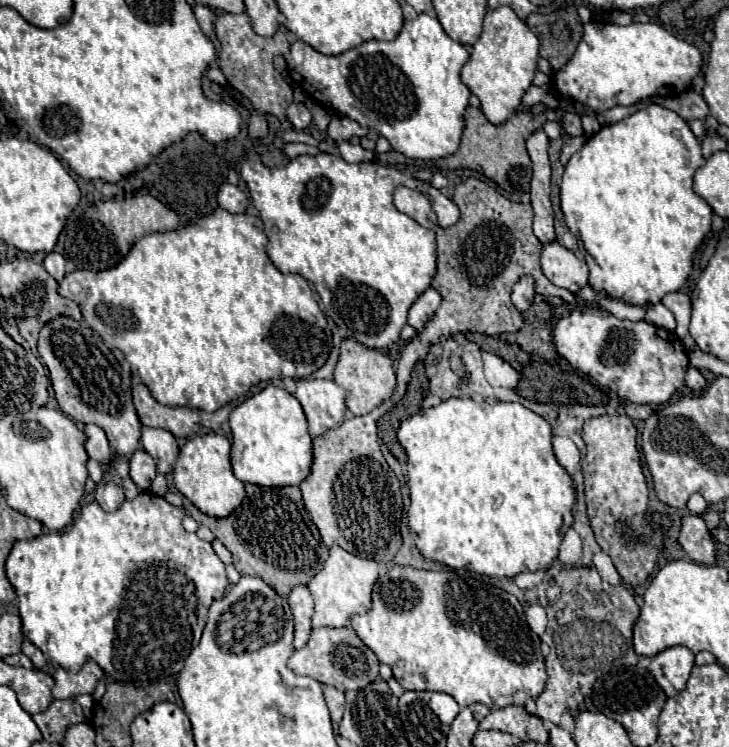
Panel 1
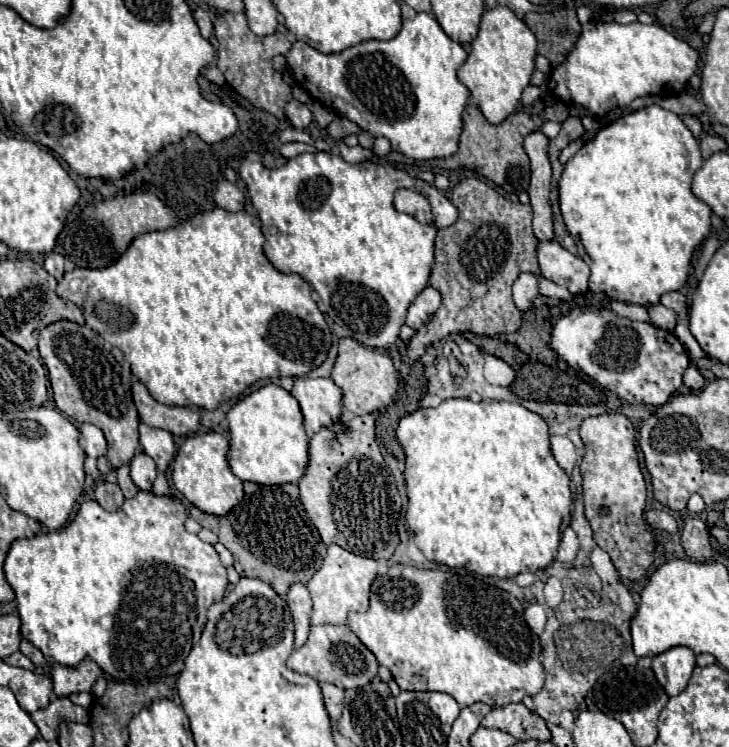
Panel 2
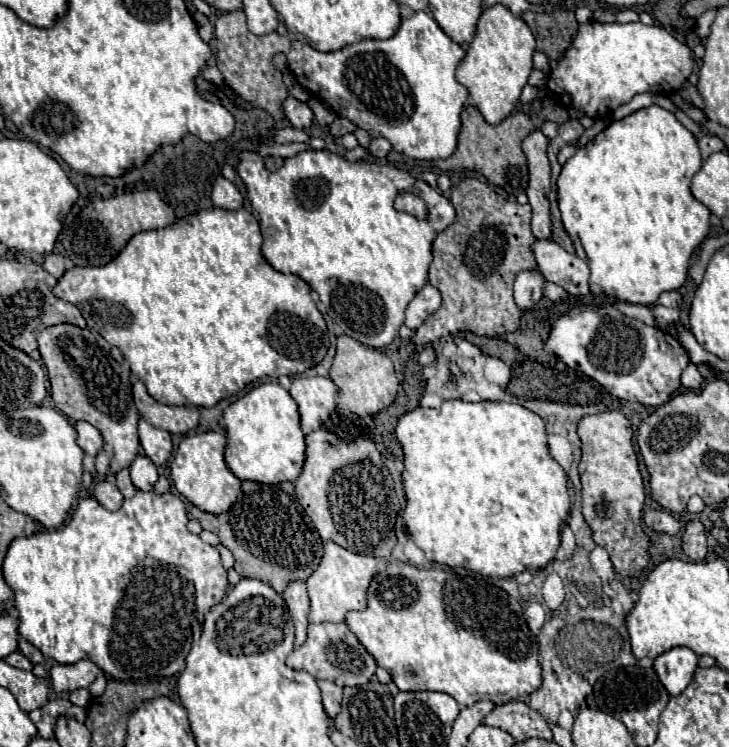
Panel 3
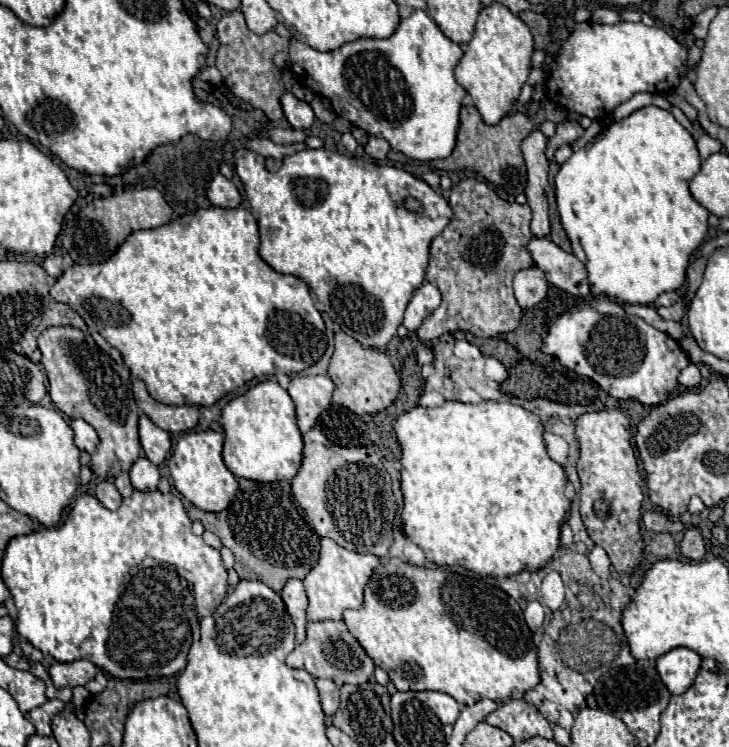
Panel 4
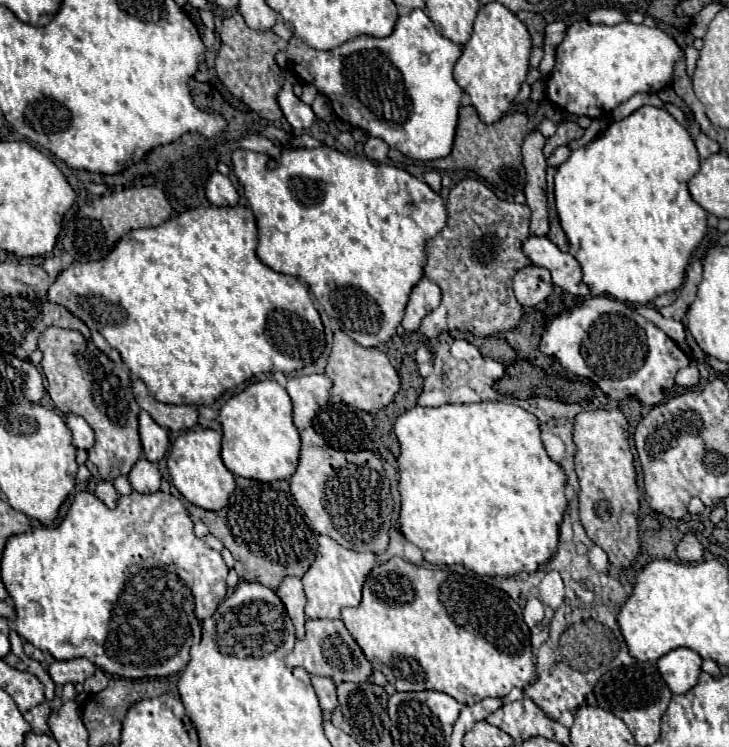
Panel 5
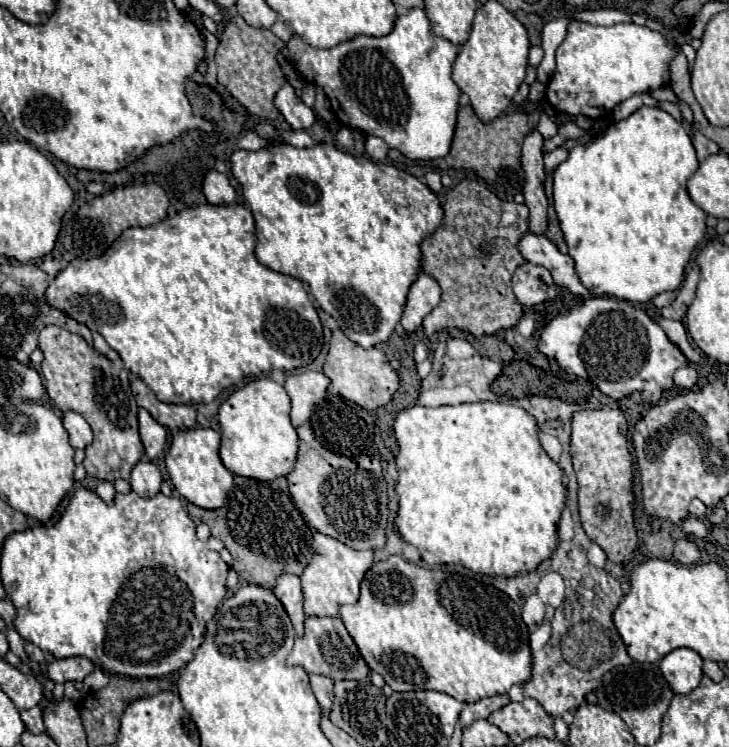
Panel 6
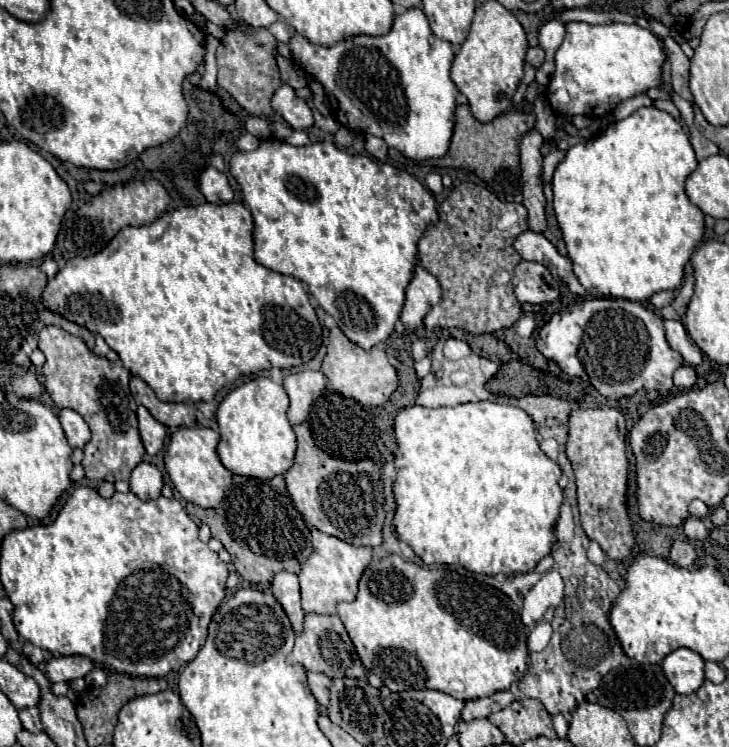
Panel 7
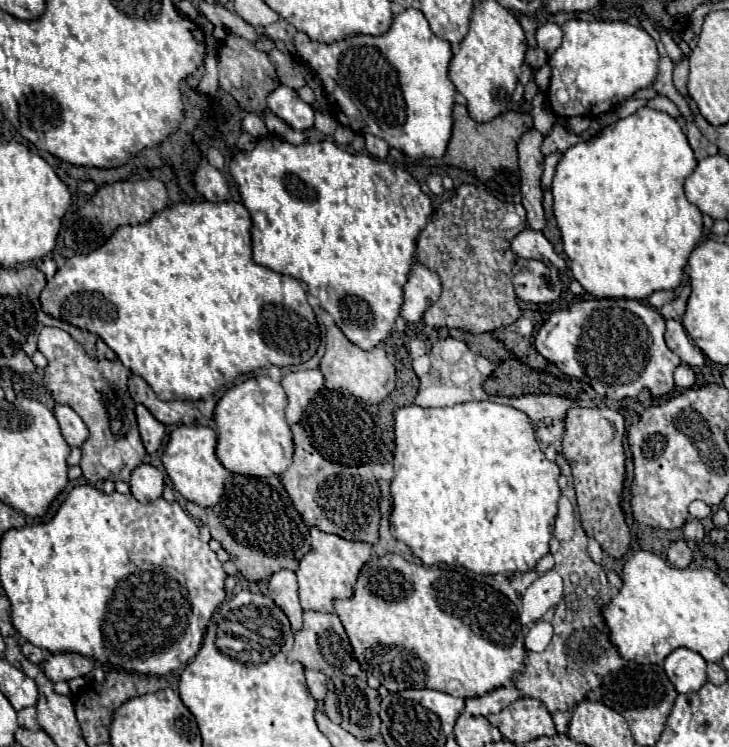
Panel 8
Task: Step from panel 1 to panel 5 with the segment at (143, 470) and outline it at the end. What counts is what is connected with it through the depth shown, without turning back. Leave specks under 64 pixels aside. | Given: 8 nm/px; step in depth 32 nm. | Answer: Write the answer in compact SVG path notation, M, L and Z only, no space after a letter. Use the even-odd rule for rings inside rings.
M140 458L134 464L128 480L132 484L132 490L136 490L140 494L152 494L152 492L160 490L160 472L158 472L156 464L152 464L146 458Z

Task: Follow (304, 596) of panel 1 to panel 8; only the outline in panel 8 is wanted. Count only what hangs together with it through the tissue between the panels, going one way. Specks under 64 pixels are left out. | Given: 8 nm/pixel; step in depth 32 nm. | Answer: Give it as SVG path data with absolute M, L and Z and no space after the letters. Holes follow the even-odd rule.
M280 570L274 572L268 580L266 594L280 604L280 610L288 616L292 630L302 628L302 608L298 602L298 586L296 586L296 574L292 570Z

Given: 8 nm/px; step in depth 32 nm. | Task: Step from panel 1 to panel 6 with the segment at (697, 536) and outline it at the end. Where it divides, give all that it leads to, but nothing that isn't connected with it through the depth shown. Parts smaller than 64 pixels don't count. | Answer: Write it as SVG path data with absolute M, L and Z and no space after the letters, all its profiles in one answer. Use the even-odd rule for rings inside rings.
M686 538L686 540L680 540L680 550L678 550L678 558L682 562L696 562L700 558L700 550L698 546L692 542L692 538Z

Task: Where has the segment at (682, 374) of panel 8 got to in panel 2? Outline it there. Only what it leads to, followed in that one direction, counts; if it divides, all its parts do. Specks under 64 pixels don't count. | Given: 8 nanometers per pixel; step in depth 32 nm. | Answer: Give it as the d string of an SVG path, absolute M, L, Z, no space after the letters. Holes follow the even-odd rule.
M690 364L690 366L686 368L682 380L684 380L684 386L688 386L688 388L694 390L694 392L698 392L698 390L704 388L704 378L702 378L702 374L698 372L698 368L696 368L694 364Z

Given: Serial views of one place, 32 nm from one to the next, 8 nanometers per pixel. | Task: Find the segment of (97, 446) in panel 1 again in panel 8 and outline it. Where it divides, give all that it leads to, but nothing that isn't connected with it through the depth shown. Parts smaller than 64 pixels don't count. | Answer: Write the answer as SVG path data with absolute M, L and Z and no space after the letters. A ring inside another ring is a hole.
M54 404L54 416L64 440L70 446L82 446L84 440L88 438L88 428L82 422L82 418L66 404Z

